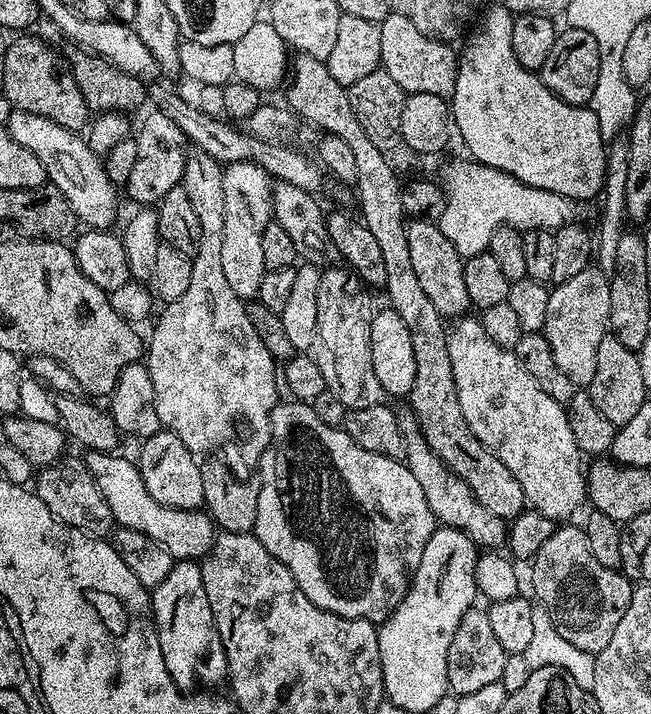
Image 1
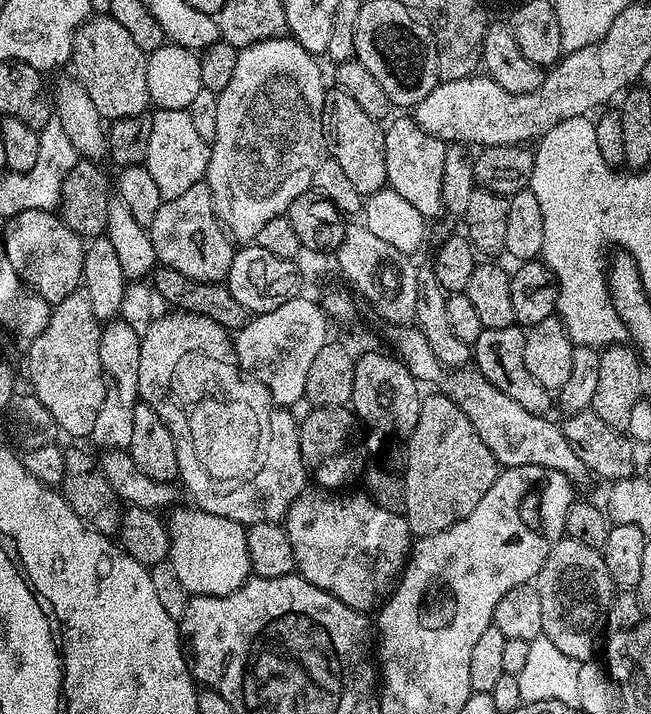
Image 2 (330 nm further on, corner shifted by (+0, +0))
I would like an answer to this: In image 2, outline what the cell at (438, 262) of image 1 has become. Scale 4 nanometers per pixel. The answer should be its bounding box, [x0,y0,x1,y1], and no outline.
[324,87,387,198]

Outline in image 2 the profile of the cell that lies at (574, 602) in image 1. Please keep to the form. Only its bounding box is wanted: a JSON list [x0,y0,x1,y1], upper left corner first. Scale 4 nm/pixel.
[534,538,614,662]

